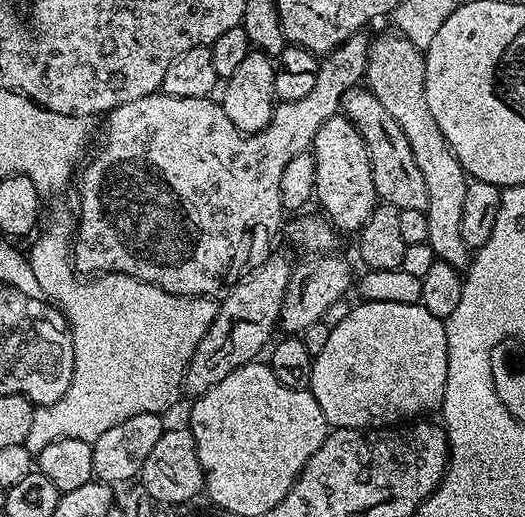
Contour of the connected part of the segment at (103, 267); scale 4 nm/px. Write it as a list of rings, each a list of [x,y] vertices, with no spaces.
[[[366,31],[353,34],[341,47],[334,48],[332,52],[326,53],[319,61],[317,82],[314,83],[313,90],[309,90],[309,94],[305,94],[305,98],[276,103],[275,111],[271,114],[271,121],[261,131],[254,134],[239,132],[237,126],[233,126],[233,122],[229,122],[229,114],[225,114],[222,103],[215,101],[214,104],[214,99],[205,96],[201,98],[173,98],[166,96],[160,90],[151,96],[137,98],[137,102],[125,102],[125,106],[117,106],[112,112],[106,113],[107,129],[103,132],[103,145],[100,146],[99,153],[91,161],[88,159],[77,172],[77,184],[79,180],[79,224],[77,220],[77,227],[73,232],[75,271],[80,274],[120,272],[126,276],[144,280],[147,284],[152,284],[161,290],[172,292],[178,296],[210,296],[215,298],[226,293],[234,284],[238,284],[244,273],[248,271],[252,261],[260,255],[260,253],[258,254],[259,248],[269,247],[271,235],[278,230],[279,223],[281,223],[280,228],[284,223],[285,209],[281,202],[280,182],[281,173],[285,170],[285,166],[289,164],[290,159],[297,158],[297,154],[310,149],[317,130],[330,116],[336,115],[340,111],[343,97],[366,77],[367,59],[371,53],[372,41],[372,37],[367,35]]]

